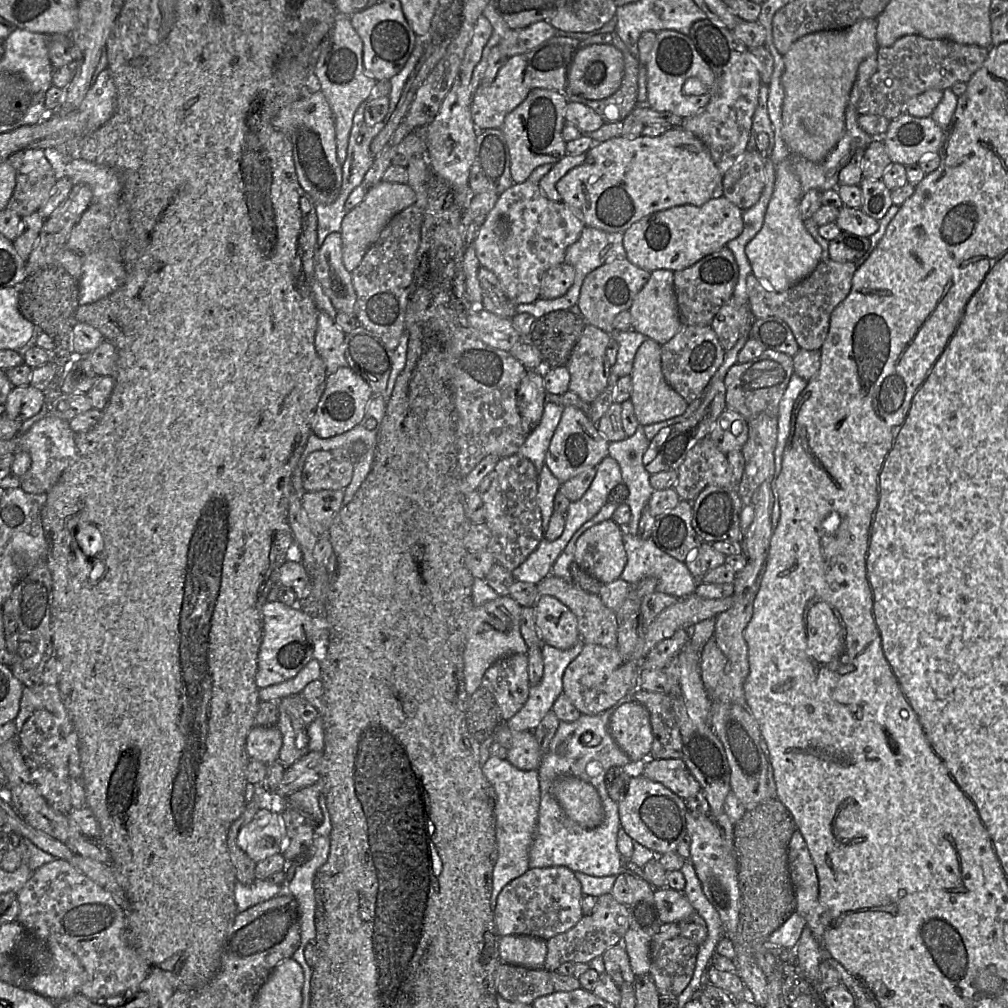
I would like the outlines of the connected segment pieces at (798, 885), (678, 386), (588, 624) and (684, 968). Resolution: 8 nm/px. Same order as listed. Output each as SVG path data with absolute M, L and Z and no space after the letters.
M796 829L788 844L788 868L796 898L796 913L806 921L813 936L822 944L829 924L826 908L819 902L818 878L807 844Z
M682 324L675 336L661 345L661 369L665 381L690 404L703 394L722 365L725 352L711 326Z
M550 574L537 584L538 596L552 596L566 605L576 616L580 640L584 644L596 644L604 647L616 647L617 621L616 611L607 608L599 595L583 591L573 583Z
M659 932L651 938L650 949L649 975L652 977L659 994L678 997L692 979L699 947L681 935L666 939L662 938Z

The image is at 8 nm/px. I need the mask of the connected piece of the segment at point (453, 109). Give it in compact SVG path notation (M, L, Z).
M481 14L475 24L473 36L451 90L446 95L435 119L426 127L427 161L431 172L445 181L459 198L463 210L471 193L469 189L469 173L475 158L476 137L479 129L472 120L471 80L473 71L481 59L482 51L492 35L493 28L489 20Z

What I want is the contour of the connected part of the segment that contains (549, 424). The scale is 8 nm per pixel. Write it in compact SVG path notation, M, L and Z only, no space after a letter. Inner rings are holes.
M545 401L540 423L529 433L526 441L518 450L517 454L529 459L538 473L545 464L546 452L561 420L563 408L560 404Z

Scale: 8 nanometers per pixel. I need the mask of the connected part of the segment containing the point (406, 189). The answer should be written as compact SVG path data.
M381 180L377 184L367 188L364 199L354 209L346 212L341 224L342 256L345 268L349 272L352 272L360 264L367 250L377 241L380 233L391 218L398 212L412 205L415 200L415 192L408 184L392 183Z

